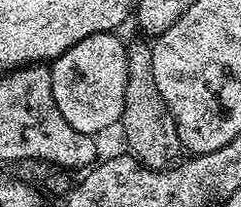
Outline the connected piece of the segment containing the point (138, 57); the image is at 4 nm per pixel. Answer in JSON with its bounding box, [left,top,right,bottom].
[120,44,183,168]

